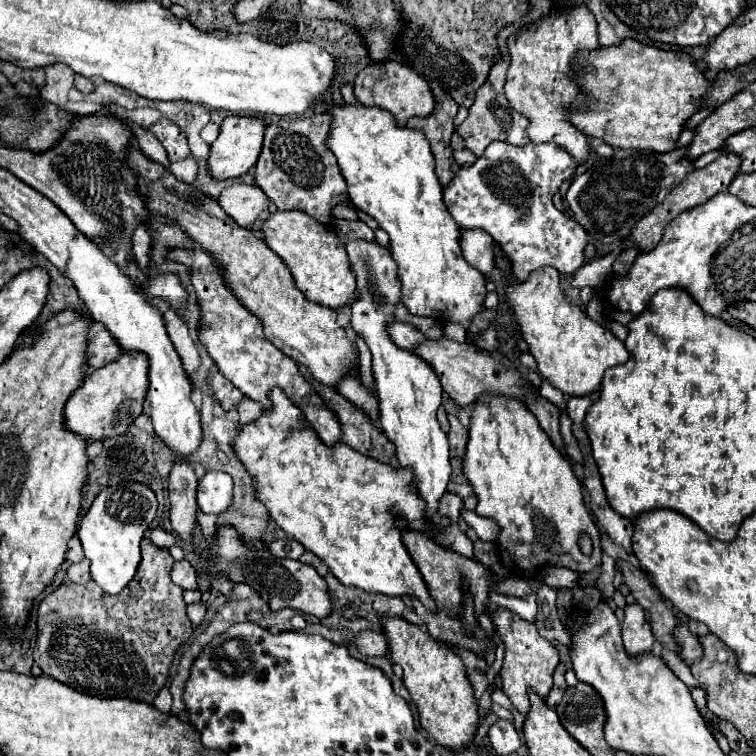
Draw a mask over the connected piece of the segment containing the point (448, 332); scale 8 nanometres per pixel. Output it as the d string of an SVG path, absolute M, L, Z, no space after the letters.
M450 323L448 327L444 325L444 337L450 337L454 341L466 341L466 331L462 325L456 325L456 323Z

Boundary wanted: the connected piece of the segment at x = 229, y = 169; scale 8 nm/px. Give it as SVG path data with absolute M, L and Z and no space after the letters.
M240 115L226 117L220 127L218 139L210 145L208 173L212 175L212 179L216 179L216 181L232 179L232 177L240 177L244 173L252 171L260 157L260 151L262 151L264 127L266 127L266 123L260 117L240 117Z

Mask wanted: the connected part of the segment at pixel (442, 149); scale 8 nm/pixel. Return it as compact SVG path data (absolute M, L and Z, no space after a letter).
M430 83L430 87L436 97L434 113L426 119L412 117L408 121L408 127L420 129L426 135L426 139L430 141L430 147L432 147L432 155L436 159L436 175L438 175L440 183L444 187L448 187L448 183L452 181L452 175L460 169L460 165L454 163L452 147L450 147L450 137L454 133L454 117L458 113L458 105L436 83Z

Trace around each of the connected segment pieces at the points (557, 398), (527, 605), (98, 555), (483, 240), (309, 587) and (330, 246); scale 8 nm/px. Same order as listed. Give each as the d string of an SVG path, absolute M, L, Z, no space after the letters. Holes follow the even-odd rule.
M542 379L542 385L540 385L540 395L544 397L544 399L548 399L550 403L554 403L556 407L560 407L560 409L564 409L566 407L566 397L556 389L556 387L552 387L546 379Z
M534 583L534 593L528 595L528 597L506 597L506 595L500 595L500 593L490 593L490 603L492 605L502 605L510 611L514 611L516 615L520 615L522 619L526 621L536 621L536 587L538 583Z
M120 483L100 491L90 511L80 521L78 537L84 555L90 559L92 579L110 595L120 593L128 579L134 577L140 563L140 541L156 517L158 501L154 491L144 483Z
M462 229L462 255L480 273L490 277L494 269L494 249L492 237L482 229Z
M222 527L216 535L216 561L212 567L214 573L224 571L232 577L236 583L248 583L252 585L264 599L268 599L270 607L274 611L290 607L314 617L328 617L332 613L332 597L326 585L326 579L318 575L318 571L310 565L304 565L302 561L294 559L278 559L268 553L268 549L248 549L242 545L240 537L232 527ZM238 545L244 551L238 551Z
M276 211L262 223L262 231L268 247L282 257L296 279L296 287L310 301L338 311L354 299L356 277L350 269L344 245L330 227L318 223L304 211Z

